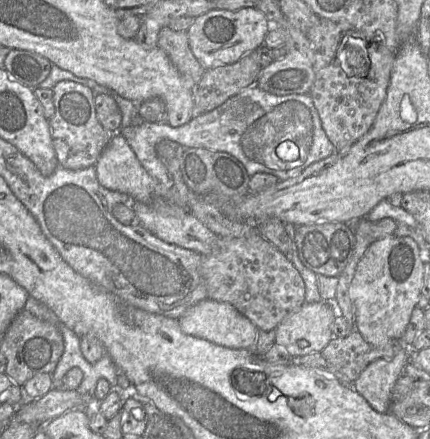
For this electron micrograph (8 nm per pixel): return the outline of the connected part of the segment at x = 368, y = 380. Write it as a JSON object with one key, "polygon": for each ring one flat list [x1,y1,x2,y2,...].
{"polygon":[[403,348,393,358,381,358,369,364,351,385,379,413,388,413,392,389,409,362,409,351]]}

